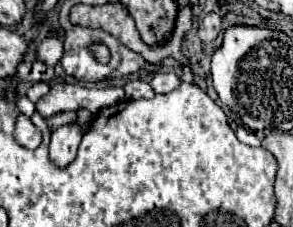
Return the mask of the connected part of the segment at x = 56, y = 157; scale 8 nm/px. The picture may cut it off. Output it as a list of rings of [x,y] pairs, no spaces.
[[[65,125],[51,133],[51,145],[49,145],[49,157],[57,167],[67,167],[77,157],[77,149],[81,143],[81,129],[77,125]]]

